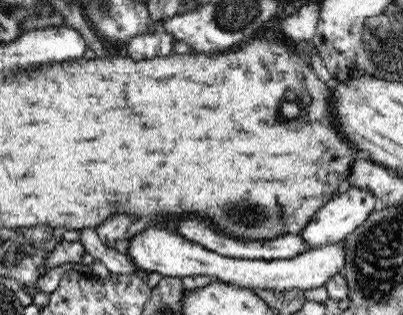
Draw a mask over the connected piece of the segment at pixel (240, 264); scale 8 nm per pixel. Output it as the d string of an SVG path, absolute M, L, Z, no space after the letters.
M151 227L132 236L128 241L127 250L123 250L136 268L147 273L158 272L166 277L192 277L192 275L206 275L214 282L226 282L240 288L255 291L256 289L274 289L278 293L292 291L292 289L321 290L329 279L342 274L345 262L345 247L343 241L321 245L290 259L238 259L224 257L206 249L199 243L188 241L176 231Z

